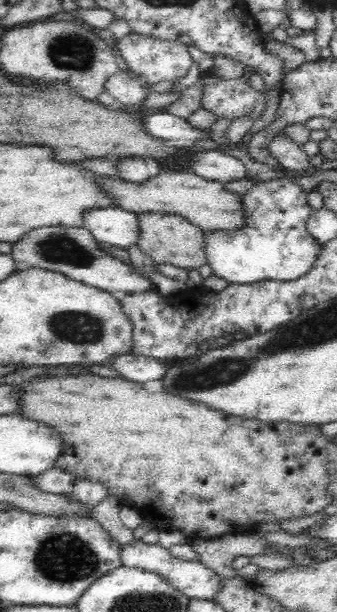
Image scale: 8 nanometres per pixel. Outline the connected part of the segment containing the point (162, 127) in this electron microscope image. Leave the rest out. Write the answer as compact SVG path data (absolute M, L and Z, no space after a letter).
M141 111L140 115L142 115L145 130L154 136L155 140L166 141L168 145L192 149L195 142L209 139L209 130L192 129L186 119L176 115L163 111L151 113L151 115Z

